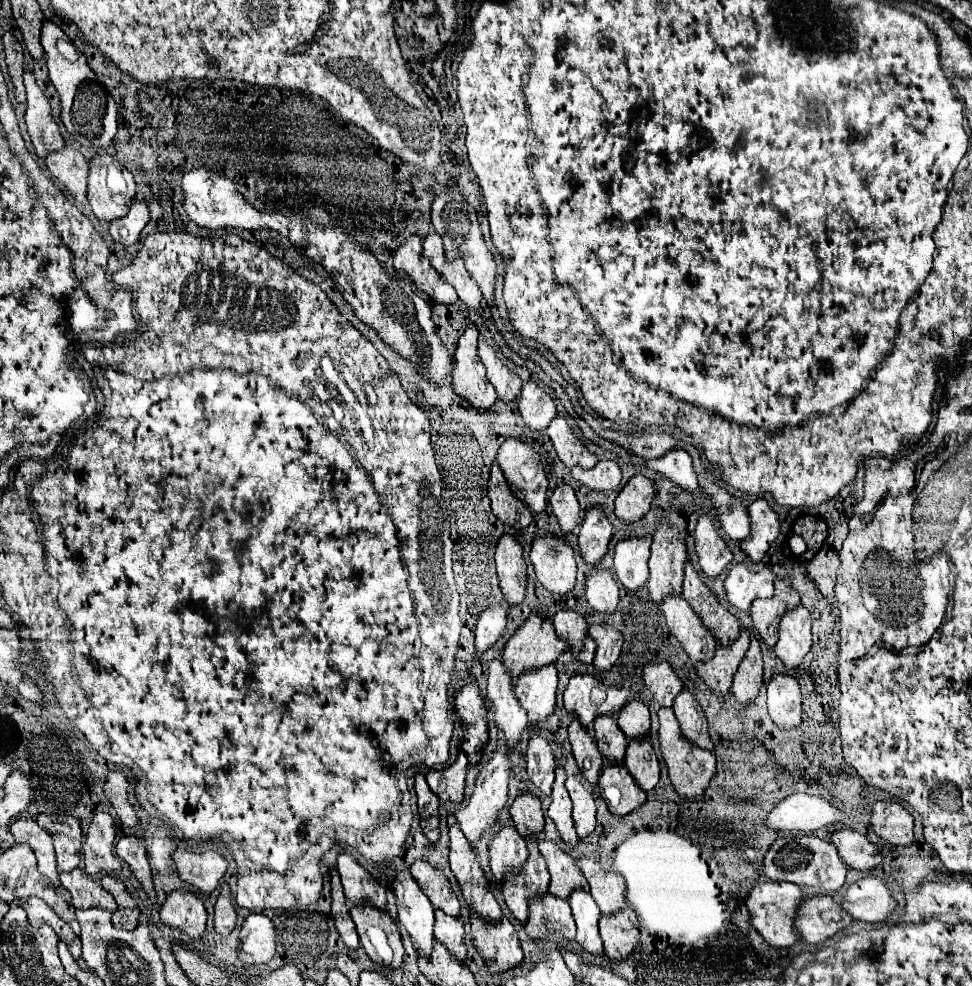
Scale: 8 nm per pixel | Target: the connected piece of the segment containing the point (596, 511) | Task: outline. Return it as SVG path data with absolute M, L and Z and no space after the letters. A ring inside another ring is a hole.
M600 506L586 510L584 522L582 522L580 534L578 534L578 548L580 548L586 564L594 566L600 562L600 558L608 550L612 530L614 530L614 526Z

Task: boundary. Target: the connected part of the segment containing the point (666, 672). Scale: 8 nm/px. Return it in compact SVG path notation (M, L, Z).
M664 660L654 662L654 664L646 664L644 672L642 672L642 680L644 680L648 692L654 696L654 700L660 706L672 706L674 698L684 688L682 680L674 674L672 666L666 664Z

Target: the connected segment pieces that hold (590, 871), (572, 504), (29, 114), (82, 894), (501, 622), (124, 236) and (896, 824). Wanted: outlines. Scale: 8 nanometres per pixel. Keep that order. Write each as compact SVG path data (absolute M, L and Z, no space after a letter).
M590 856L576 858L576 864L584 872L590 886L590 894L604 914L614 914L626 906L626 898L624 898L626 886L622 876L604 870L600 862Z
M560 482L550 498L550 506L558 518L558 524L564 532L572 532L576 528L576 522L578 522L578 512L580 512L580 506L578 506L578 498L576 498L576 492L570 484L566 482Z
M24 68L24 86L26 86L26 126L28 134L32 138L34 150L40 158L46 156L46 152L60 150L64 146L64 138L60 136L60 128L52 118L50 100L44 94L44 90L36 84L32 70Z
M74 868L72 872L62 872L60 882L72 894L72 904L76 908L108 908L110 912L118 908L110 892L102 888L100 880L82 872L82 868Z
M502 598L500 602L488 604L488 608L480 614L478 624L476 624L476 652L482 654L486 652L502 634L506 628L506 612L508 604Z
M132 200L126 216L122 216L122 220L110 222L108 232L116 242L120 242L124 246L130 246L138 240L138 236L140 236L140 232L146 226L148 220L150 220L150 214L148 214L146 204L138 202L138 200Z
M876 802L872 812L872 828L880 838L894 846L908 846L914 842L914 818L898 802Z

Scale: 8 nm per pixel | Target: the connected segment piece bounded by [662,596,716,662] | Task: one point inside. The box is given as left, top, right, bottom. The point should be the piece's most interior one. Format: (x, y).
(683, 621)

